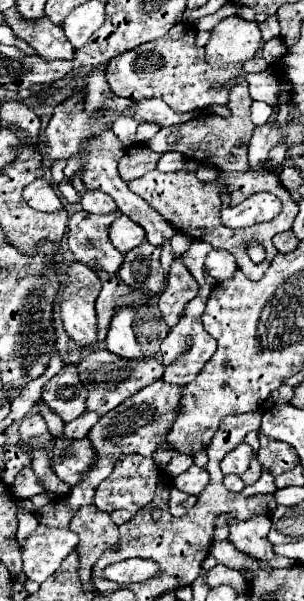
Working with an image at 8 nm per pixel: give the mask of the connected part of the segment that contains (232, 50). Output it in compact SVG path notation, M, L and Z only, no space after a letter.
M238 16L222 20L206 44L206 62L212 66L244 64L262 48L262 36L256 22L246 22Z

